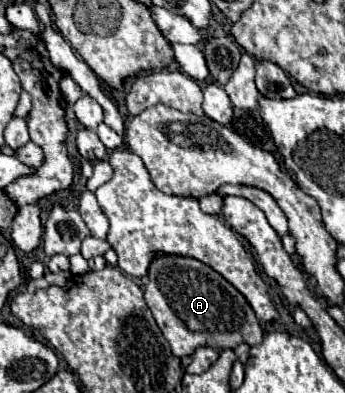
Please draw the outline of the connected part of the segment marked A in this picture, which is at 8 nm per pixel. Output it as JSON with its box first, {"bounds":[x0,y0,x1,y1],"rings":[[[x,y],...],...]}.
{"bounds":[144,255,262,357],"rings":[[[156,255],[148,267],[144,301],[176,357],[192,355],[198,347],[236,349],[240,343],[260,345],[262,327],[248,301],[222,275],[194,257]]]}

